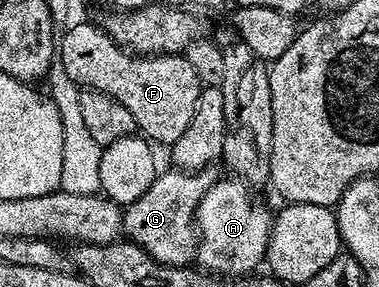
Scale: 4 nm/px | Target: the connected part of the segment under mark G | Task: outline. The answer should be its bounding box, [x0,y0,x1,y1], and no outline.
[123,166,218,268]

